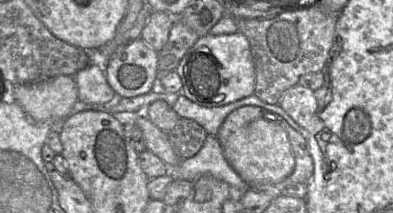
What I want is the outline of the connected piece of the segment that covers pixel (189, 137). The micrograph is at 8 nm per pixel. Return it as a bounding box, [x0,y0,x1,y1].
[167,117,208,159]

